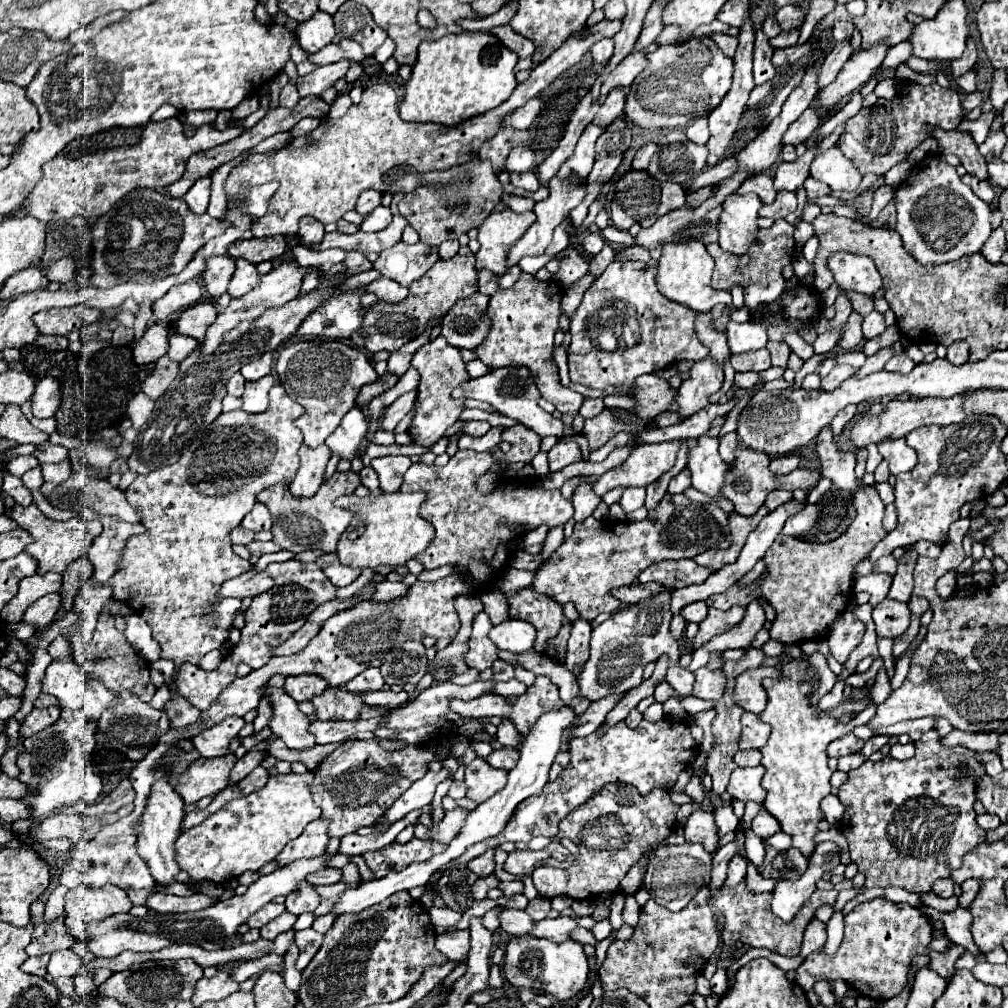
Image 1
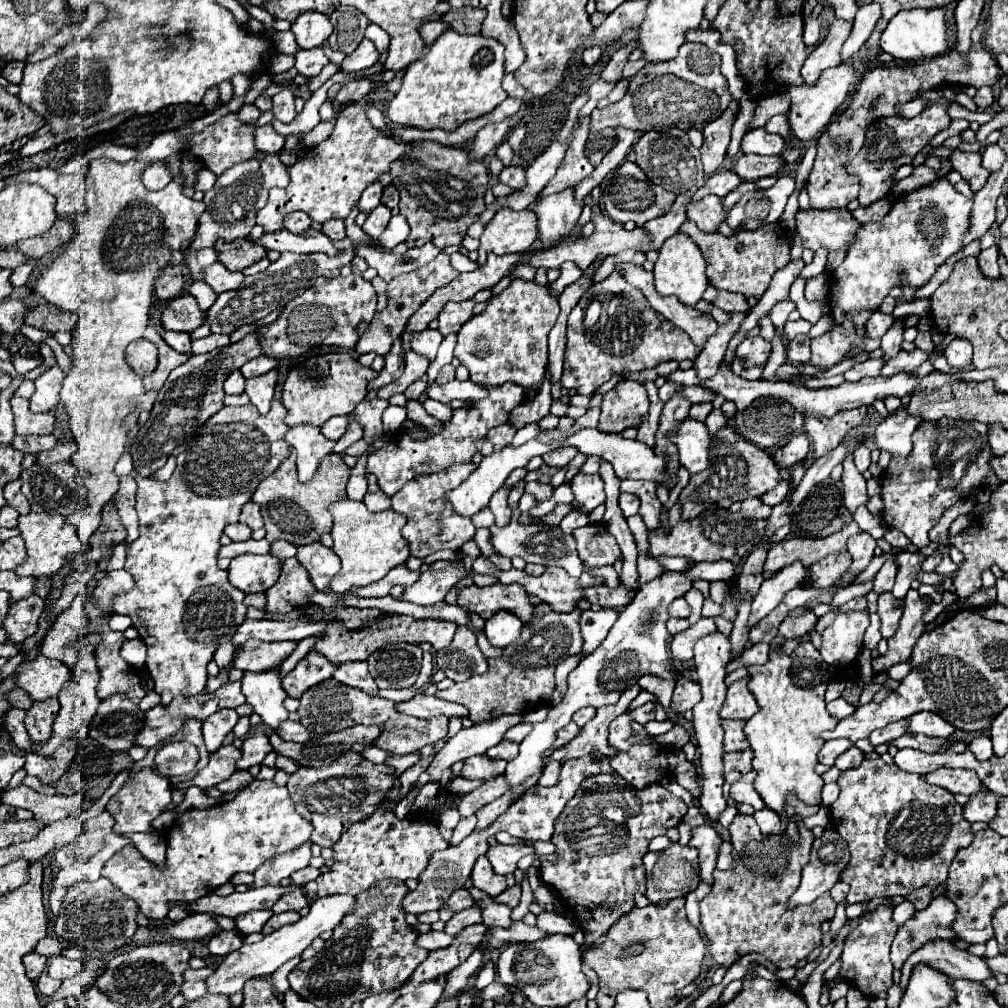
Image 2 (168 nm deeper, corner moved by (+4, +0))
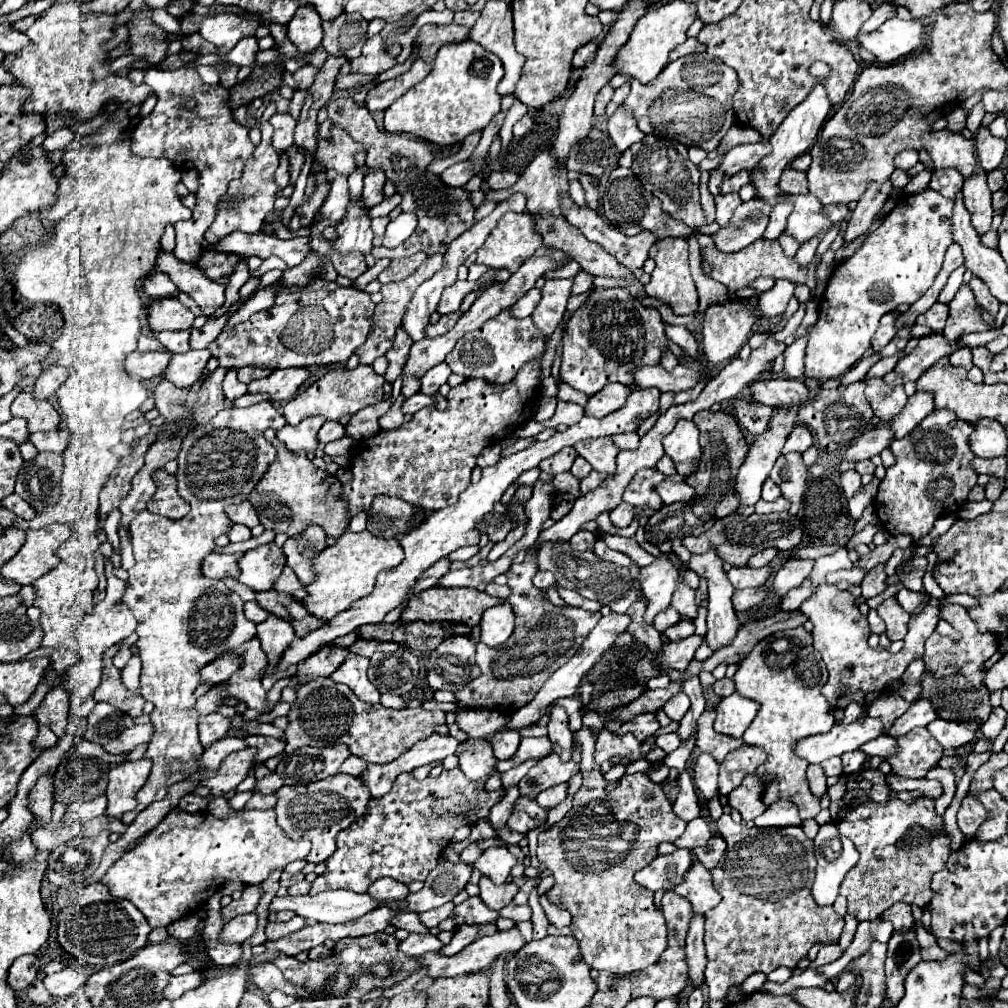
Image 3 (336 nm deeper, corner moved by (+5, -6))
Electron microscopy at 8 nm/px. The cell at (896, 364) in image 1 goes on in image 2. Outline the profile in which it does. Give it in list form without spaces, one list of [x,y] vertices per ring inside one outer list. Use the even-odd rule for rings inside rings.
[[[918,348],[914,352],[904,352],[902,350],[896,358],[892,358],[892,360],[886,362],[886,366],[882,368],[882,376],[892,376],[892,374],[896,374],[900,370],[914,372],[926,360],[928,360],[928,354],[922,352],[922,350],[918,350]]]

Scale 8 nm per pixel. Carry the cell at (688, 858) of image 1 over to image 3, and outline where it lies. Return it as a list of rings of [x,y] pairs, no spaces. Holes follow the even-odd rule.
[[[675,850],[669,856],[657,856],[649,866],[635,874],[635,880],[649,888],[651,892],[657,890],[673,890],[679,882],[683,882],[685,872],[691,866],[691,852],[689,850]]]

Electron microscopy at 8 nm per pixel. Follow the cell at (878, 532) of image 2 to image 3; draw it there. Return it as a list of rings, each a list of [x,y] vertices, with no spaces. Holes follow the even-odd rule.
[[[873,476],[873,480],[871,480],[867,486],[861,486],[861,490],[855,494],[855,498],[849,500],[849,514],[851,514],[855,520],[859,520],[861,514],[863,514],[863,510],[873,502],[873,498],[875,498],[875,494],[877,494],[877,488],[879,488],[879,482],[881,482],[881,480]]]

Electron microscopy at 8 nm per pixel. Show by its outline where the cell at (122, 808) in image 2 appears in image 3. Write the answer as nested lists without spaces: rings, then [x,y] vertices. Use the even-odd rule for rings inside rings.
[[[141,758],[137,762],[123,762],[109,770],[109,786],[107,786],[107,816],[121,818],[125,812],[133,810],[137,806],[135,794],[145,784],[147,776],[151,772],[151,760]]]

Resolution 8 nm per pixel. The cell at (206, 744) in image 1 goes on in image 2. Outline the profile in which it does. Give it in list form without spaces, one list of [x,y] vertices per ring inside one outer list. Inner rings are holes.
[[[218,710],[216,714],[212,714],[204,724],[202,724],[202,734],[204,734],[204,742],[206,742],[206,748],[208,752],[216,752],[226,734],[232,732],[232,728],[236,726],[238,722],[238,714],[236,710]]]

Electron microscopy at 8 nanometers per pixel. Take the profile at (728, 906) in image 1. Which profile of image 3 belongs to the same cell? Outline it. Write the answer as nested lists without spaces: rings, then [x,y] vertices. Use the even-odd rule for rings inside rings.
[[[729,814],[717,820],[717,830],[727,842],[727,850],[721,856],[719,866],[711,870],[713,886],[719,890],[723,900],[705,914],[705,948],[707,948],[707,970],[705,982],[709,986],[711,1000],[723,1000],[727,990],[741,984],[753,972],[773,972],[779,966],[795,968],[801,958],[807,956],[815,944],[839,942],[843,920],[835,914],[833,906],[817,906],[811,896],[813,874],[817,868],[813,840],[809,840],[801,826],[787,828],[757,828],[745,822],[737,824]]]

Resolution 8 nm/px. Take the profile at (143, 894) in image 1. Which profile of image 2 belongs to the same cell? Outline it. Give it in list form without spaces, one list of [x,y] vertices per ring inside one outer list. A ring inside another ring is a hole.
[[[254,780],[250,786],[240,790],[236,798],[230,802],[216,804],[208,810],[188,810],[176,816],[174,826],[170,828],[166,836],[166,842],[168,842],[166,866],[168,868],[164,872],[152,866],[152,862],[148,862],[134,846],[126,846],[104,864],[102,876],[108,878],[116,888],[120,888],[122,894],[130,896],[146,918],[162,920],[168,914],[170,900],[194,902],[200,896],[206,896],[208,892],[212,892],[214,888],[226,884],[238,872],[256,872],[264,864],[264,860],[296,848],[298,844],[310,840],[310,834],[312,834],[312,826],[308,824],[306,818],[302,818],[296,812],[286,786],[278,786],[272,780]]]

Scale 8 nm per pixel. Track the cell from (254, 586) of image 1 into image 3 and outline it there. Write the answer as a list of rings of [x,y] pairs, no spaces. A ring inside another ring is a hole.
[[[275,542],[263,544],[239,558],[241,576],[237,580],[255,592],[265,592],[273,588],[273,582],[279,578],[283,566],[283,550]]]

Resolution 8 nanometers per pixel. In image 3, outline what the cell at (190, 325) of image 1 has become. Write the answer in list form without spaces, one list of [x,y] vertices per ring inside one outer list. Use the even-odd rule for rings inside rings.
[[[157,298],[151,302],[147,320],[153,332],[189,330],[195,316],[177,298]]]

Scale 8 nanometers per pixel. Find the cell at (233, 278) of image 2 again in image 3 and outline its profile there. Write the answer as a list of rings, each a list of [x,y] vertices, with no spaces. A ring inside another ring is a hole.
[[[159,248],[155,270],[169,274],[169,278],[173,278],[177,288],[181,292],[189,294],[199,304],[199,308],[203,310],[203,314],[207,318],[213,316],[225,302],[225,288],[223,286],[209,280],[203,274],[203,270],[199,270],[197,266],[193,266],[189,262],[181,262],[173,252]]]

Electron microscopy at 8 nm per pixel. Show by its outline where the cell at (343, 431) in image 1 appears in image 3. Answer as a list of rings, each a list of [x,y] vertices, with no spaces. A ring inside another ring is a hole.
[[[325,422],[323,428],[317,434],[317,442],[319,444],[329,444],[333,440],[339,440],[345,436],[345,428],[339,422]]]

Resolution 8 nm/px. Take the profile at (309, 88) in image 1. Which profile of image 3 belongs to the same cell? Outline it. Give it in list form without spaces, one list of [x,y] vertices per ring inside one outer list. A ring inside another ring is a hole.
[[[371,36],[365,46],[363,54],[355,60],[351,60],[351,72],[353,74],[369,74],[377,76],[397,64],[397,58],[385,52],[385,42],[381,36]]]

